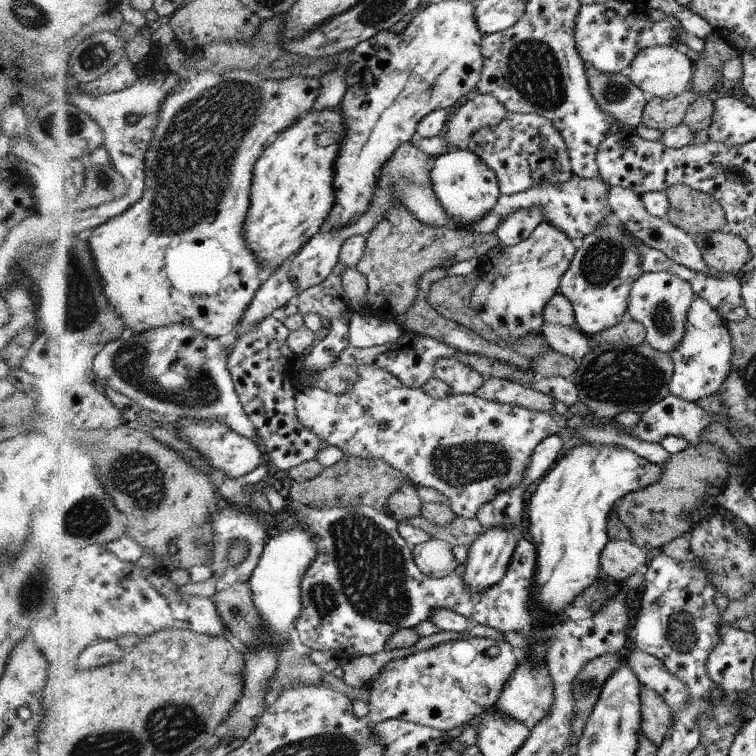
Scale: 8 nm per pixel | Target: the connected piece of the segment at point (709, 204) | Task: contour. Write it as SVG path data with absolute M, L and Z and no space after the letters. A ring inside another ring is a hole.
M680 184L665 191L671 209L666 219L690 236L726 230L724 210L710 195Z

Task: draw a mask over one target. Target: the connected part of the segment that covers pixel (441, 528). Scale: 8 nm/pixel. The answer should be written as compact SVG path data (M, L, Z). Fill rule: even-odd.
M457 515L446 525L434 525L433 523L426 522L422 516L411 519L410 521L404 521L402 524L414 525L418 528L422 528L434 539L442 540L452 547L455 545L462 545L468 548L476 539L476 536L483 532L483 527L475 517L468 519L465 517L458 517Z

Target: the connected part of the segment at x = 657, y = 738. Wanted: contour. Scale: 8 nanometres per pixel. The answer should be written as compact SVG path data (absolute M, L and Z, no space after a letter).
M642 688L641 694L643 725L645 738L660 747L673 726L673 712L667 703L651 689Z

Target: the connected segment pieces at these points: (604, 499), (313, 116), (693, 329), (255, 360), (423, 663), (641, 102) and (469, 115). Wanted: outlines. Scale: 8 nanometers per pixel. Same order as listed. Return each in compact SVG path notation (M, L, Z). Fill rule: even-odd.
M583 443L562 454L559 461L548 470L542 482L536 486L530 498L530 534L539 550L539 563L536 574L535 612L533 615L551 615L552 613L565 613L570 600L584 592L590 584L598 582L600 578L600 552L607 547L607 525L609 515L617 504L633 491L647 488L657 482L661 476L660 466L648 462L629 449L612 445L611 443Z
M342 106L338 109L313 109L303 116L290 129L282 132L267 147L263 157L255 165L255 178L252 190L252 207L247 222L247 240L251 250L263 263L263 269L273 267L273 274L280 267L292 260L296 254L311 241L325 225L334 207L336 196L334 187L335 165L338 159L340 144L347 136ZM322 132L334 134L334 142L330 146L316 144L316 136Z
M694 296L686 318L686 331L680 346L671 353L673 376L669 392L679 398L696 403L697 400L717 392L729 378L733 366L733 338L728 324L724 323L712 304Z
M274 316L266 318L251 331L243 331L243 324L238 324L232 337L237 334L239 339L235 342L228 360L228 367L235 381L237 394L244 404L246 413L256 426L259 437L258 444L267 460L271 462L274 470L279 474L290 471L292 468L302 465L305 461L315 459L316 452L320 448L328 446L322 443L317 435L304 428L299 420L296 401L299 385L296 380L295 368L300 357L289 346L291 332L285 322L280 322Z
M492 638L450 640L450 642L438 644L428 650L408 654L405 658L389 661L366 687L368 694L370 694L368 696L370 712L366 718L371 724L395 720L446 732L460 726L464 727L473 719L486 713L499 701L503 687L515 673L516 662L518 660L512 654L510 644L505 640L496 641Z
M588 69L588 78L597 103L616 119L619 127L632 129L642 124L648 98L626 73L604 75Z
M489 93L476 94L452 114L446 124L448 130L444 140L453 150L468 149L478 130L494 129L508 117L508 112L500 98Z

